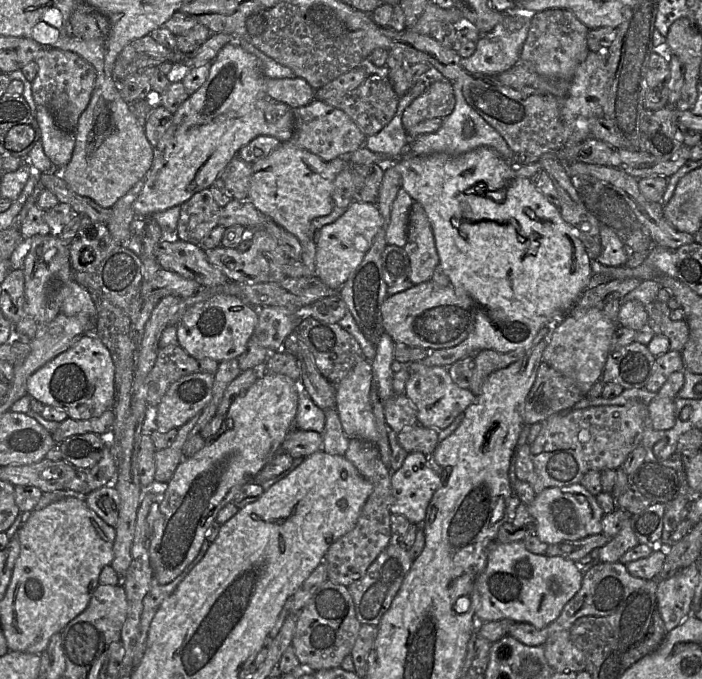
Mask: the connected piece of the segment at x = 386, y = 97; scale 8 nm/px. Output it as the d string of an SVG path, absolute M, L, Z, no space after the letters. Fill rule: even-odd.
M376 74L370 75L356 89L324 100L347 113L366 137L376 134L392 120L399 101L389 78Z

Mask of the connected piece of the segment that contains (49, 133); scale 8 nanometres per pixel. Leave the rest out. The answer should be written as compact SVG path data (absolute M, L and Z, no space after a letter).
M36 105L35 117L41 132L40 141L45 155L50 159L57 173L63 171L72 158L75 131L61 129L44 106Z

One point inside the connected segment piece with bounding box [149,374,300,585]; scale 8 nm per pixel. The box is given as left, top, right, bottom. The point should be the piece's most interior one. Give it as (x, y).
(254, 428)

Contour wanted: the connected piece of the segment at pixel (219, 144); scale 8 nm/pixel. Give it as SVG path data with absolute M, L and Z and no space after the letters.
M235 42L227 43L221 48L212 62L210 74L201 88L191 94L187 100L173 113L170 127L154 148L153 163L144 178L144 186L133 204L136 219L152 217L156 212L181 205L195 193L209 188L220 177L221 172L237 155L238 151L251 140L260 135L273 136L281 143L293 137L295 113L291 109L276 122L270 123L265 118L265 76L261 71L258 59Z

